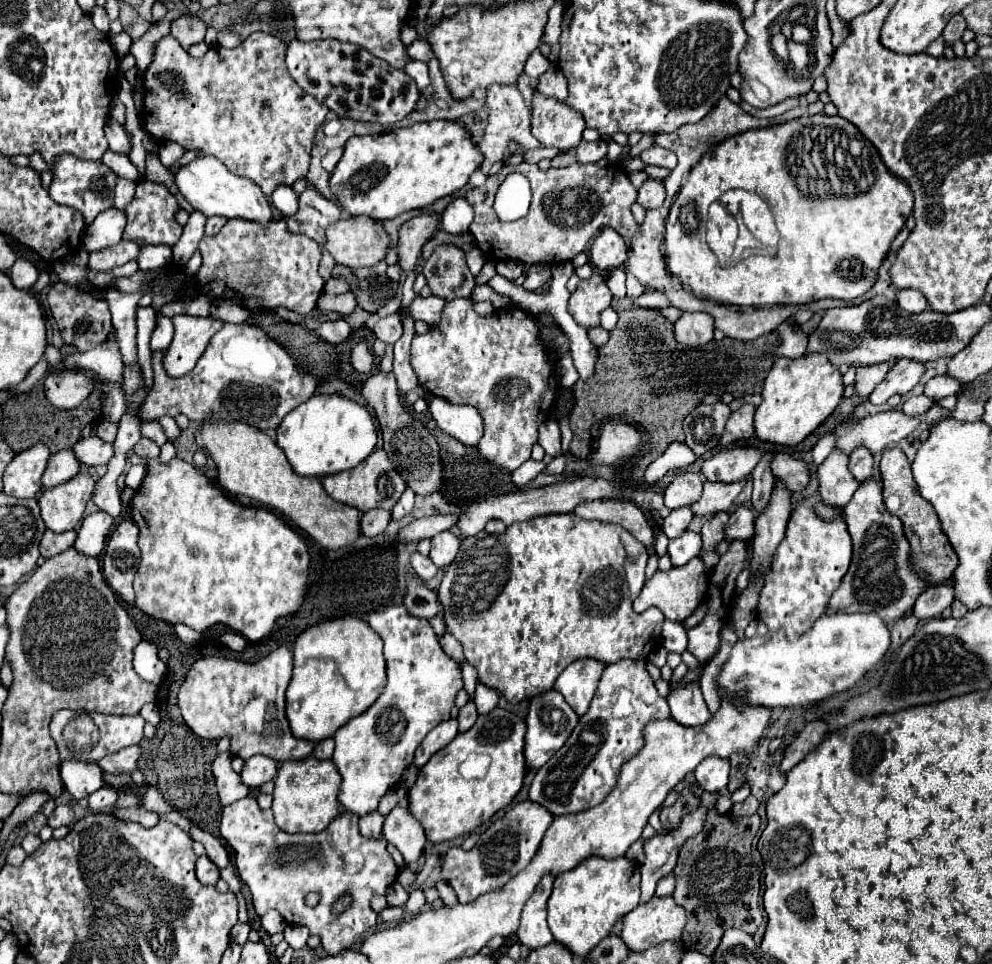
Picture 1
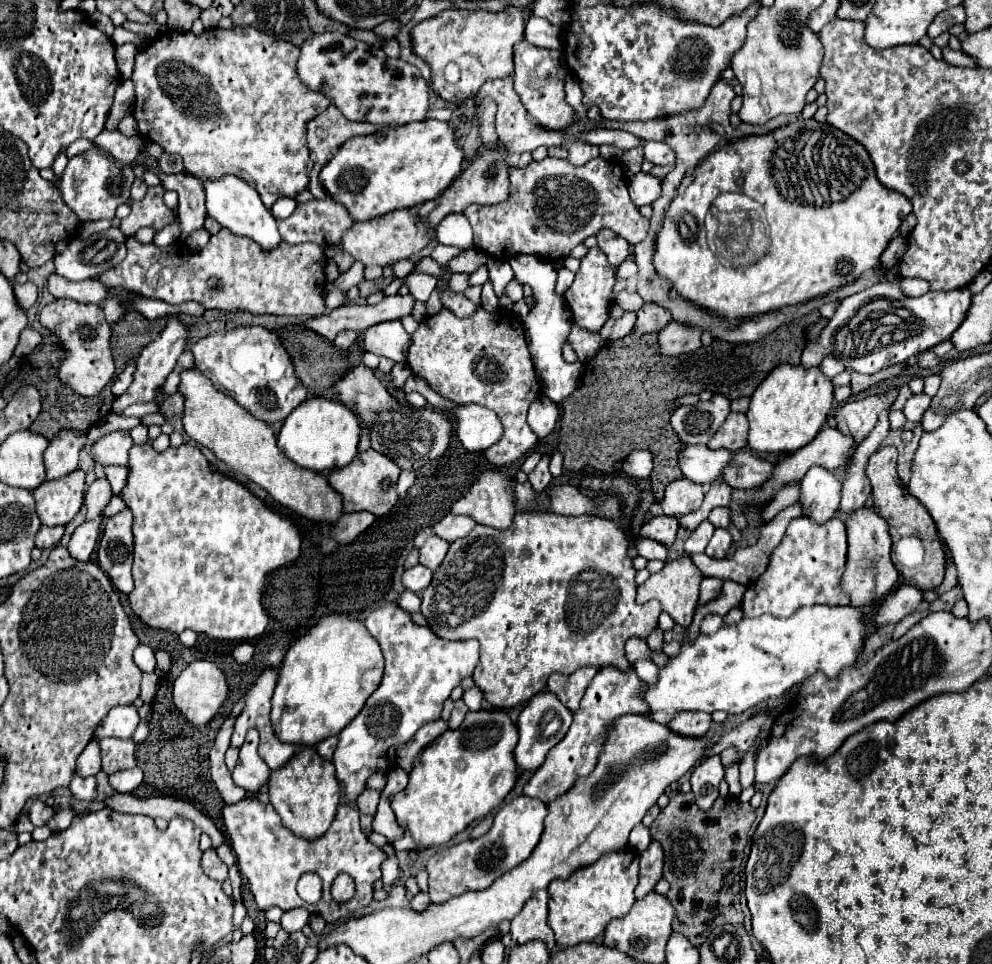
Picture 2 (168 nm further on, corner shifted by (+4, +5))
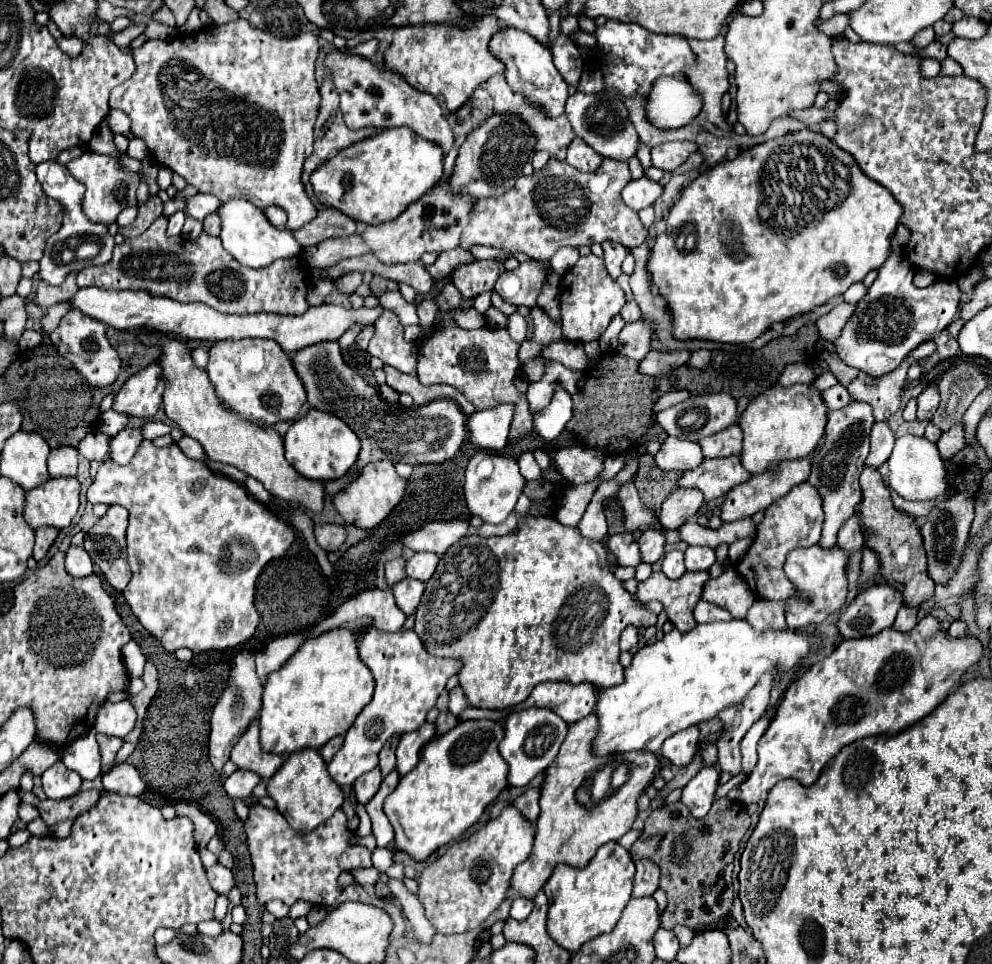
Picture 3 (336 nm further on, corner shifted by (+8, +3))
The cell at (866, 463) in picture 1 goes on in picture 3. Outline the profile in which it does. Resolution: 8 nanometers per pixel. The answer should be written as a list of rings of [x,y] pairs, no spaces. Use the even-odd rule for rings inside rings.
[[[858,514],[850,522],[846,522],[846,526],[842,526],[842,530],[838,532],[838,548],[846,552],[848,560],[850,560],[850,556],[854,552],[862,552],[862,548],[864,548],[864,536],[862,536]]]

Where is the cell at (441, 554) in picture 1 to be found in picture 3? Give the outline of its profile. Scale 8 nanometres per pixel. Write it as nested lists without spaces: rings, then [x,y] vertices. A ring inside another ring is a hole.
[[[416,552],[408,562],[406,562],[406,576],[426,582],[428,578],[432,578],[434,570],[438,566],[438,556],[430,554],[430,552]]]

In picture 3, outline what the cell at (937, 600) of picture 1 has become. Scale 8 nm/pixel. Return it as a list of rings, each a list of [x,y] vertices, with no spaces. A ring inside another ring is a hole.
[[[888,584],[864,588],[836,620],[838,632],[852,638],[866,638],[890,628],[902,606],[902,594]]]

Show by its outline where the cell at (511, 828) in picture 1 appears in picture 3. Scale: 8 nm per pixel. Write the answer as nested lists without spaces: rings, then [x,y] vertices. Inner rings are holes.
[[[506,806],[498,818],[484,822],[470,838],[454,842],[444,856],[424,868],[418,878],[418,900],[436,932],[458,934],[482,924],[508,896],[512,874],[528,858],[532,842],[534,824],[526,822],[516,806]]]

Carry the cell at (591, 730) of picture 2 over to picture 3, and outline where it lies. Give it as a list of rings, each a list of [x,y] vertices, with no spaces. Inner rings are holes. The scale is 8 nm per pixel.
[[[530,788],[526,790],[522,796],[518,796],[514,800],[514,806],[522,812],[522,816],[532,822],[538,818],[540,814],[540,808],[538,808],[538,800],[540,800],[540,788]]]

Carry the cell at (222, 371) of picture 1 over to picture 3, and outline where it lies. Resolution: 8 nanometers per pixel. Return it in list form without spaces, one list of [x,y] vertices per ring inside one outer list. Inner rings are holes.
[[[244,338],[234,342],[220,342],[210,348],[208,376],[216,386],[218,398],[240,418],[276,424],[282,420],[296,420],[306,402],[306,390],[298,378],[290,358],[274,340]]]

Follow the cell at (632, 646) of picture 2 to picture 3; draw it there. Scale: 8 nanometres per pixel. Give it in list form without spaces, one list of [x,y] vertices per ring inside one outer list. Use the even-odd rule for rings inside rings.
[[[634,626],[626,628],[622,632],[622,638],[620,638],[620,650],[630,650],[632,646],[638,644],[638,630]]]

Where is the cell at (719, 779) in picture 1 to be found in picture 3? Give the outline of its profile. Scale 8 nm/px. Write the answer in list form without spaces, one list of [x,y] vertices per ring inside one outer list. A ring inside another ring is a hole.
[[[704,766],[682,790],[682,802],[690,808],[694,818],[704,818],[714,802],[718,788],[718,772],[712,766]]]

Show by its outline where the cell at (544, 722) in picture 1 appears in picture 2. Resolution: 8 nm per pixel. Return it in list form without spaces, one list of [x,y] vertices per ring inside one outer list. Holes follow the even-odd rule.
[[[544,690],[540,694],[536,694],[526,704],[526,708],[522,710],[522,714],[518,718],[518,724],[516,724],[518,726],[518,734],[520,734],[518,746],[514,748],[516,766],[520,770],[536,770],[544,762],[548,750],[552,746],[556,746],[564,738],[564,734],[568,732],[570,724],[572,724],[572,712],[558,700],[558,696],[554,696],[554,692]]]

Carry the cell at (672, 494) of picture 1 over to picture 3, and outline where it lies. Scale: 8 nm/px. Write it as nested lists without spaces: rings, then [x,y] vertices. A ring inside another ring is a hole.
[[[676,488],[668,494],[668,498],[662,502],[662,510],[658,518],[662,520],[662,526],[666,530],[676,530],[690,518],[694,518],[704,504],[704,496],[700,490],[682,490]]]

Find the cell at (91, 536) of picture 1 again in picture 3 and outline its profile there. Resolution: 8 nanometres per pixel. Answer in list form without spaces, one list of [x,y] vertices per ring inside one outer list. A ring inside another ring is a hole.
[[[72,546],[66,550],[66,572],[72,578],[86,578],[94,574],[94,564],[82,546]]]

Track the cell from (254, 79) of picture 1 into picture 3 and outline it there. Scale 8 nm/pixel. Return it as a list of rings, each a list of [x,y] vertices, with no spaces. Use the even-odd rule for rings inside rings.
[[[236,20],[236,22],[228,22],[222,26],[206,26],[196,34],[186,34],[186,36],[178,36],[172,40],[148,40],[144,46],[134,48],[132,50],[132,58],[136,62],[136,74],[134,78],[126,80],[124,84],[116,86],[110,92],[110,108],[118,108],[122,112],[126,112],[132,120],[130,130],[134,136],[142,138],[152,154],[152,160],[160,166],[168,166],[172,172],[180,174],[182,178],[186,178],[186,182],[190,186],[196,186],[200,192],[206,194],[214,194],[218,196],[222,202],[230,200],[230,198],[244,198],[248,202],[252,202],[256,208],[266,210],[268,206],[278,206],[288,214],[288,222],[286,228],[290,230],[298,230],[304,224],[312,222],[318,216],[318,208],[314,206],[314,202],[306,196],[304,186],[300,182],[302,176],[302,164],[304,160],[312,154],[312,130],[314,130],[314,122],[318,116],[318,106],[320,106],[320,94],[318,94],[318,84],[314,80],[314,70],[316,70],[316,58],[318,58],[318,36],[314,32],[300,32],[294,38],[278,38],[274,30],[268,32],[268,28],[254,28],[248,20]]]

